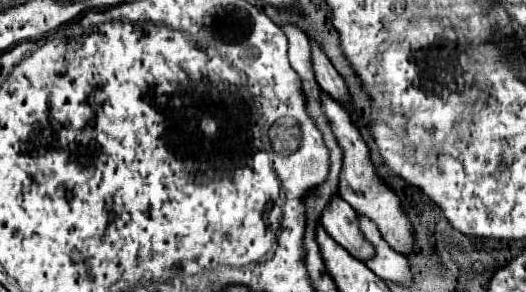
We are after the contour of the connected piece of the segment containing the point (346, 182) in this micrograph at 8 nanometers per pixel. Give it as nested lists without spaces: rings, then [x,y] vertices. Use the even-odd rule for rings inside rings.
[[[320,91],[320,107],[330,123],[330,129],[338,141],[338,147],[342,149],[342,171],[340,171],[340,183],[338,183],[340,197],[344,201],[348,201],[356,213],[370,215],[370,219],[374,219],[378,223],[378,229],[382,231],[382,237],[390,243],[390,247],[394,247],[402,255],[408,255],[412,251],[412,243],[414,243],[412,225],[410,225],[408,217],[404,217],[398,195],[394,195],[392,189],[378,177],[376,167],[370,161],[368,147],[366,147],[364,139],[360,137],[358,129],[354,127],[346,109],[334,97],[330,97],[326,91]]]

